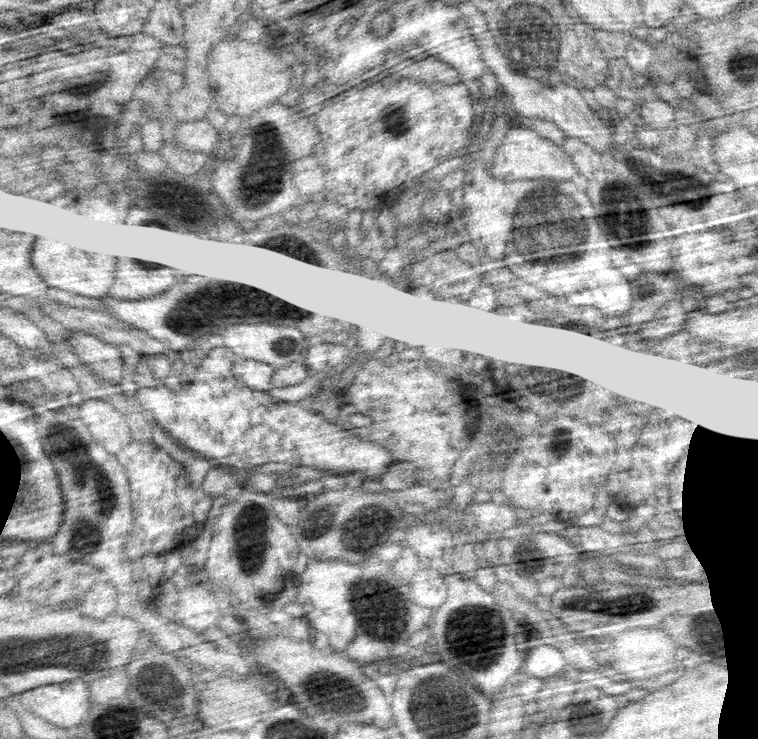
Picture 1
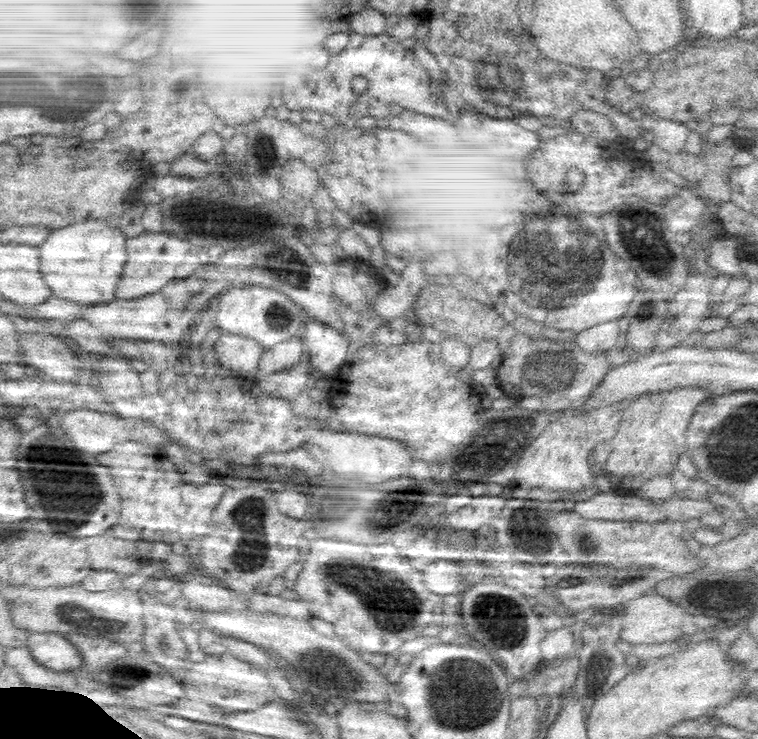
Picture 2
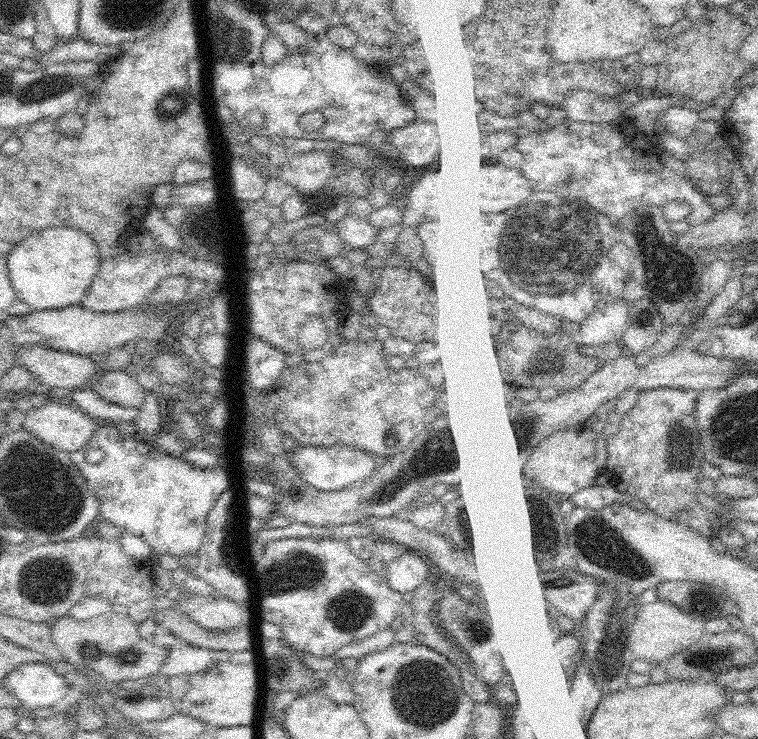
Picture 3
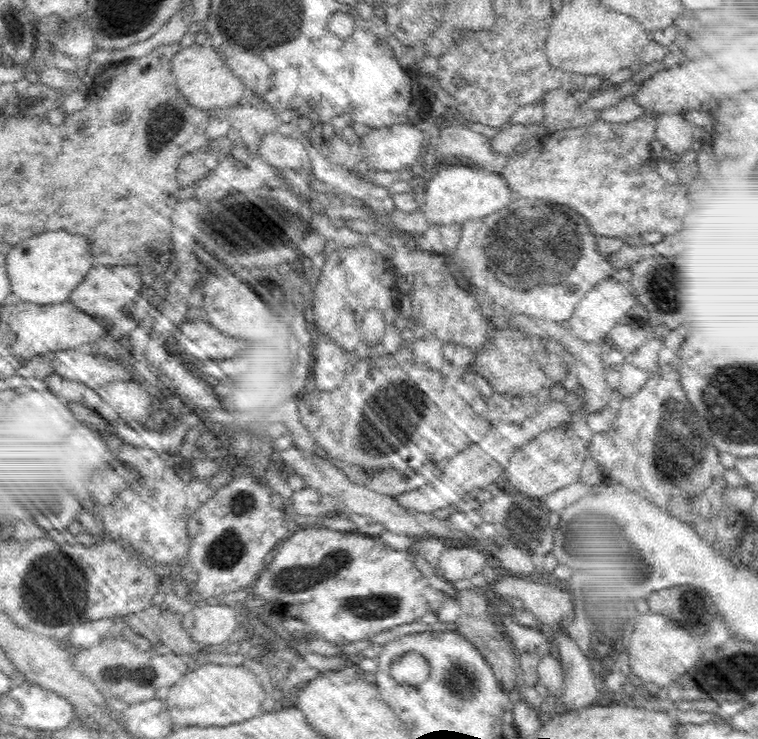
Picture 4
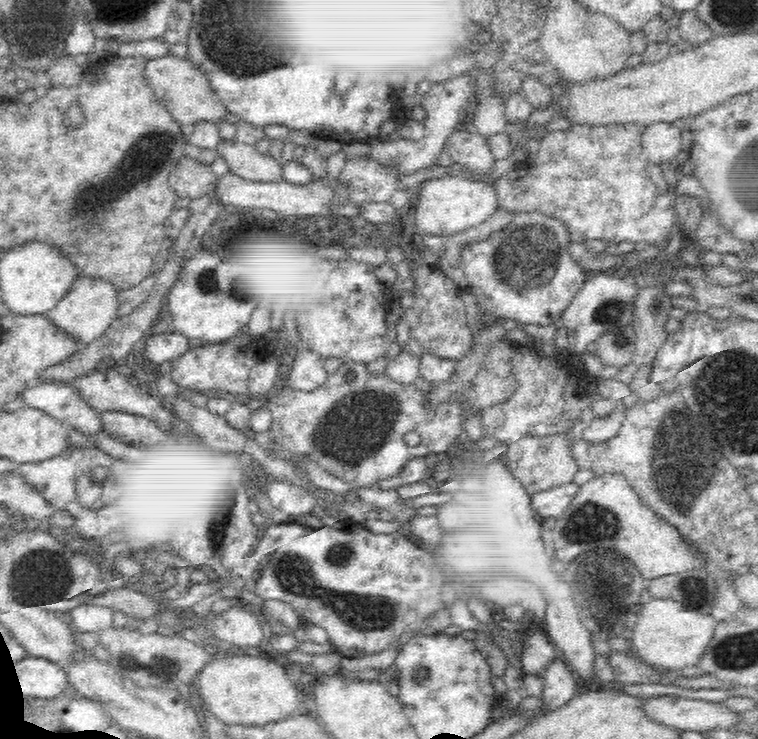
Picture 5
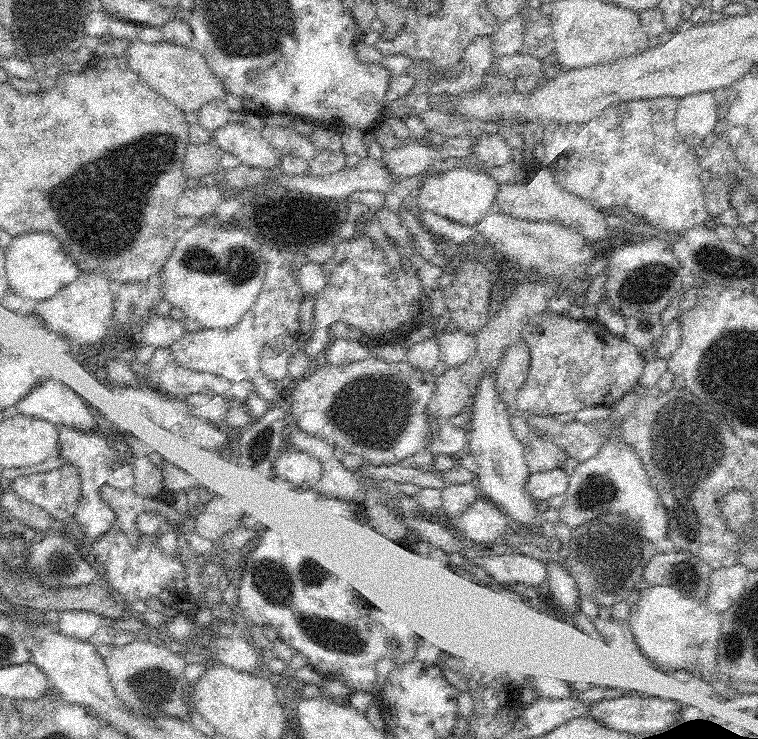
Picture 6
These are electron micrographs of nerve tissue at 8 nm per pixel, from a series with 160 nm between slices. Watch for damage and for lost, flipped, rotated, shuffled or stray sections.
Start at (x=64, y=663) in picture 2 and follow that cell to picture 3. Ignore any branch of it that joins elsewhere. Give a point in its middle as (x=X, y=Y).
(x=39, y=687)

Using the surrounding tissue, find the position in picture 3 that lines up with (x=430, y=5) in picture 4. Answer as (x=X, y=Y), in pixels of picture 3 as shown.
(x=396, y=9)

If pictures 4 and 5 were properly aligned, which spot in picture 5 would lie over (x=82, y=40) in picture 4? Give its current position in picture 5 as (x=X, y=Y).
(x=73, y=28)

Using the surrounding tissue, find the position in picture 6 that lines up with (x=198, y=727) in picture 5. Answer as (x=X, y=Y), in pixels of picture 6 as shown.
(x=189, y=736)

